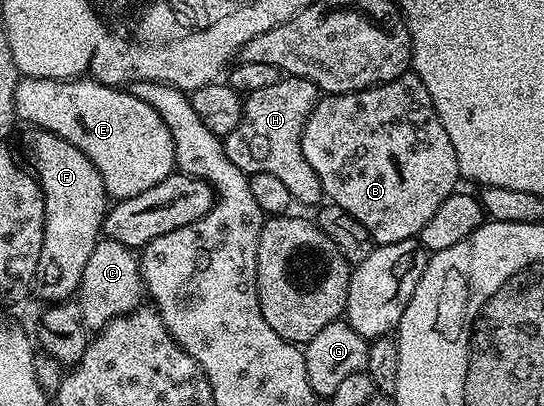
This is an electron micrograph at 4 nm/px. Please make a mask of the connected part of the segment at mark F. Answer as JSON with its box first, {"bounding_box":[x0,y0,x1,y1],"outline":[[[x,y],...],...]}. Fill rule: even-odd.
{"bounding_box":[21,129,107,301],"outline":[[[25,129],[21,143],[29,159],[37,163],[35,178],[45,198],[43,245],[37,262],[32,290],[41,301],[65,301],[76,292],[83,277],[83,265],[91,257],[97,240],[102,238],[107,196],[99,169],[75,145],[53,131]]]}

